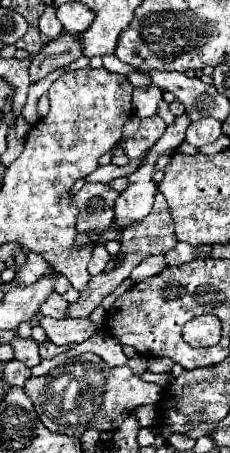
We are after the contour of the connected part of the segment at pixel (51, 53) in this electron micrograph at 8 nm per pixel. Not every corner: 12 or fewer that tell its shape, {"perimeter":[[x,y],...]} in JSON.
{"perimeter":[[75,34],[59,36],[29,66],[31,82],[79,58]]}

